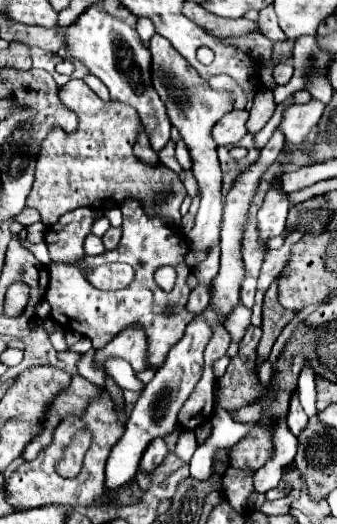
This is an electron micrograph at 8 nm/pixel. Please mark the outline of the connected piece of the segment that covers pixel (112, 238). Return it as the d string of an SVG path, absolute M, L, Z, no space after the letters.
M110 227L110 229L104 233L104 237L102 237L104 247L106 247L106 249L114 249L114 247L120 243L120 233L122 233L122 229Z

